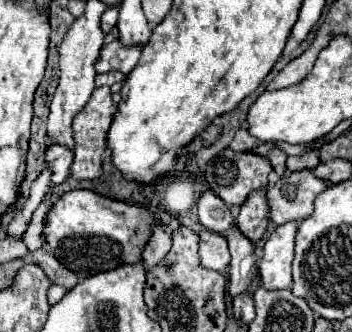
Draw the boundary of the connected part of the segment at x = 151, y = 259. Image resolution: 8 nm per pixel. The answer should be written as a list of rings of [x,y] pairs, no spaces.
[[[153,226],[149,244],[145,246],[145,252],[141,254],[143,256],[143,262],[145,262],[145,268],[149,270],[159,260],[163,260],[167,256],[169,248],[171,248],[171,234],[163,226]]]

